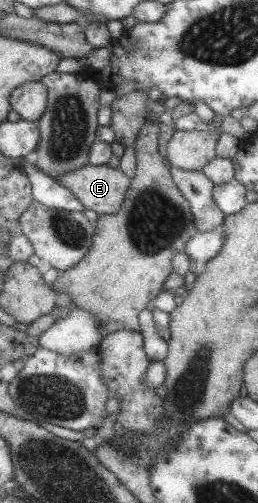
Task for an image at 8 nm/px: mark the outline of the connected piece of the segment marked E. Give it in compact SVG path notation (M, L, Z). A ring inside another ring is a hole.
M90 162L60 175L57 181L70 189L84 209L92 210L99 216L115 214L120 210L132 182L119 167Z

